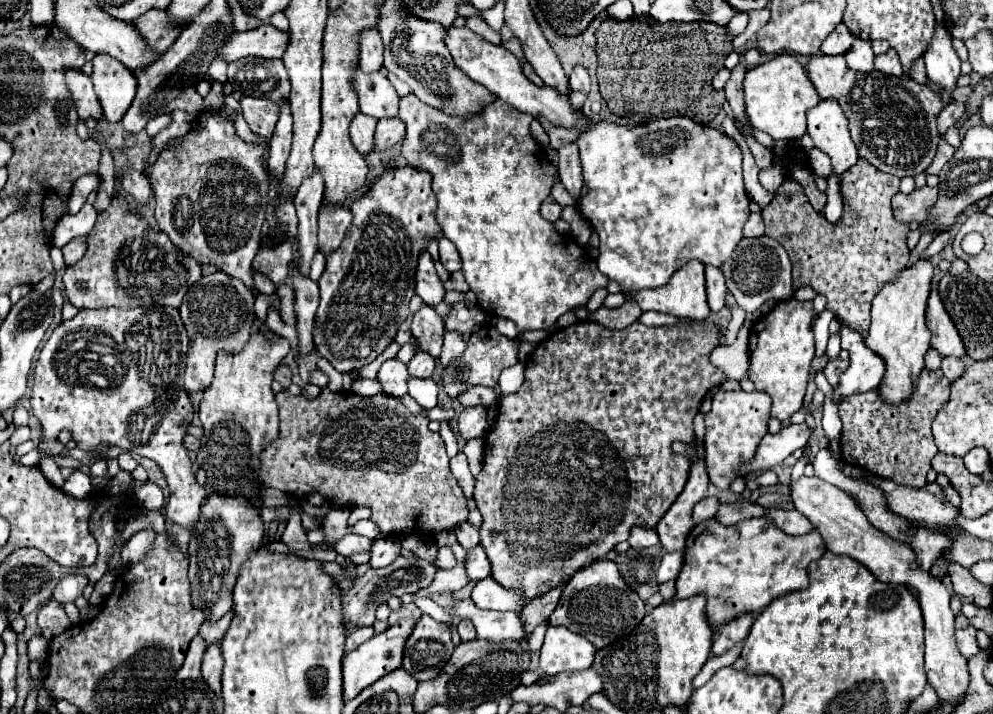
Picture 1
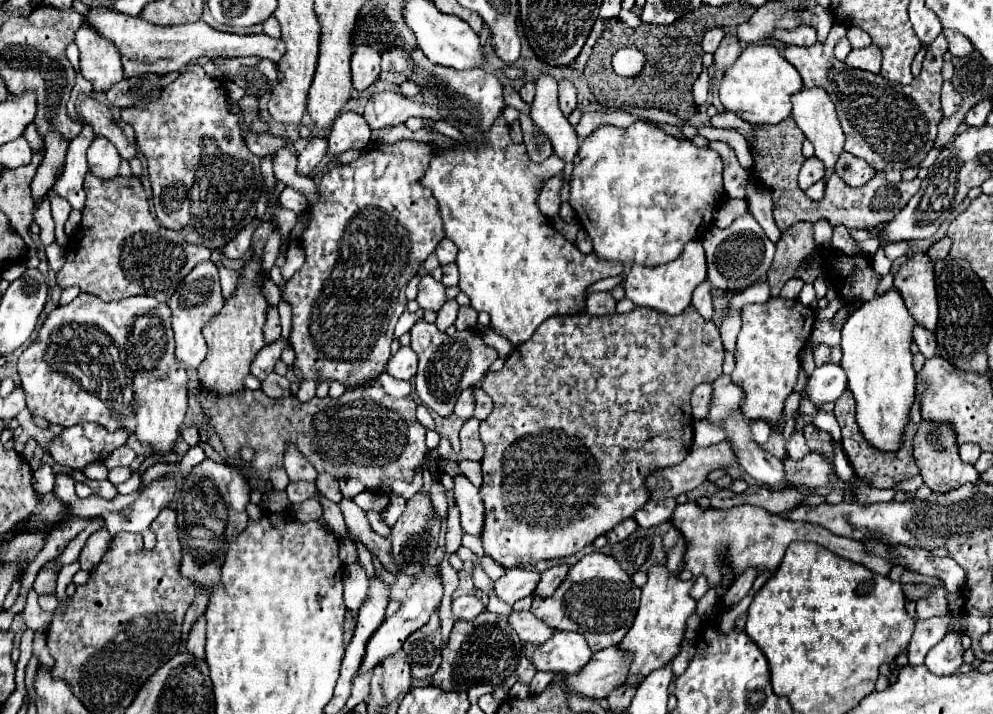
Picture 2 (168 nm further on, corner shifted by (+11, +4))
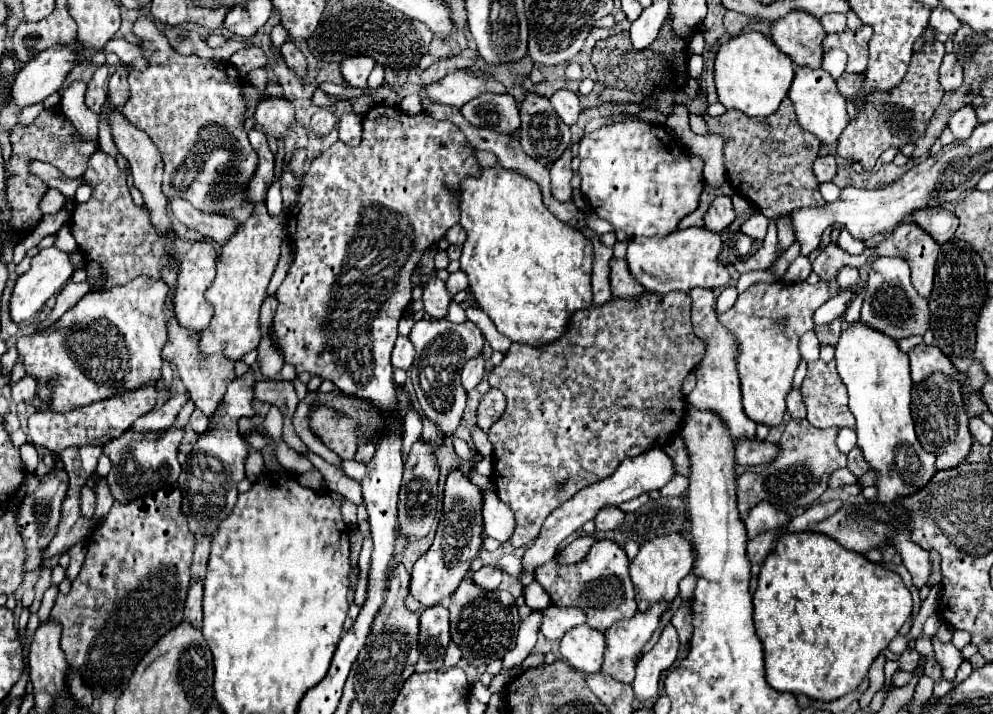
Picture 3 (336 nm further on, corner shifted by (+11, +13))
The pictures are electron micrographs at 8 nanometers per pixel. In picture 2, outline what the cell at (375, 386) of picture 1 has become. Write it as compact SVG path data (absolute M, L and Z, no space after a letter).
M402 346L384 366L386 374L390 374L398 380L414 378L416 368L418 368L418 358L416 358L416 352L410 346Z

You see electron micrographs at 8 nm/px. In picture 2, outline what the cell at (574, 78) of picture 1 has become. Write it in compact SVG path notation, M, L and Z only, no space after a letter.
M562 78L558 82L558 94L560 94L560 98L558 98L560 100L560 110L568 116L576 108L576 88L570 80Z

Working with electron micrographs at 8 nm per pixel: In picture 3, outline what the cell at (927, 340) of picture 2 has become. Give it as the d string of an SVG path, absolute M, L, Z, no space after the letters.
M878 257L876 261L872 261L860 321L896 341L902 337L924 335L928 331L928 301L920 297L912 287L910 269L902 257Z

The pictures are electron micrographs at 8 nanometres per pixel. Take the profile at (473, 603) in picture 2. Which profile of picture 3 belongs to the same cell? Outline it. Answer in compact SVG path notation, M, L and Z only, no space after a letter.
M484 565L480 571L472 573L472 579L476 581L476 585L480 585L484 589L498 589L498 585L502 581L502 569L494 567L494 565Z

